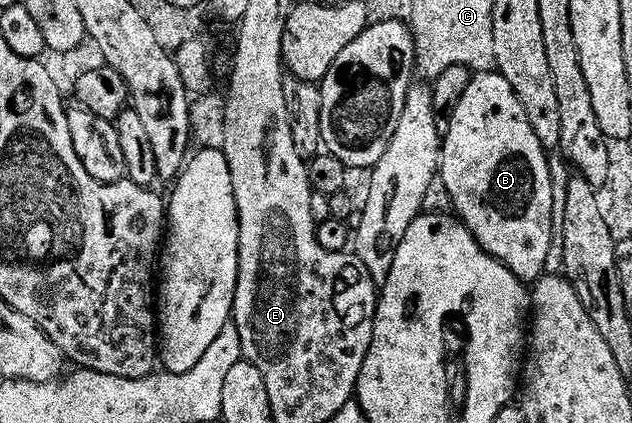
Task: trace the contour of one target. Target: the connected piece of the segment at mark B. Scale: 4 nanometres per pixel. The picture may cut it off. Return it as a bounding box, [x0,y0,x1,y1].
[438,72,558,284]

